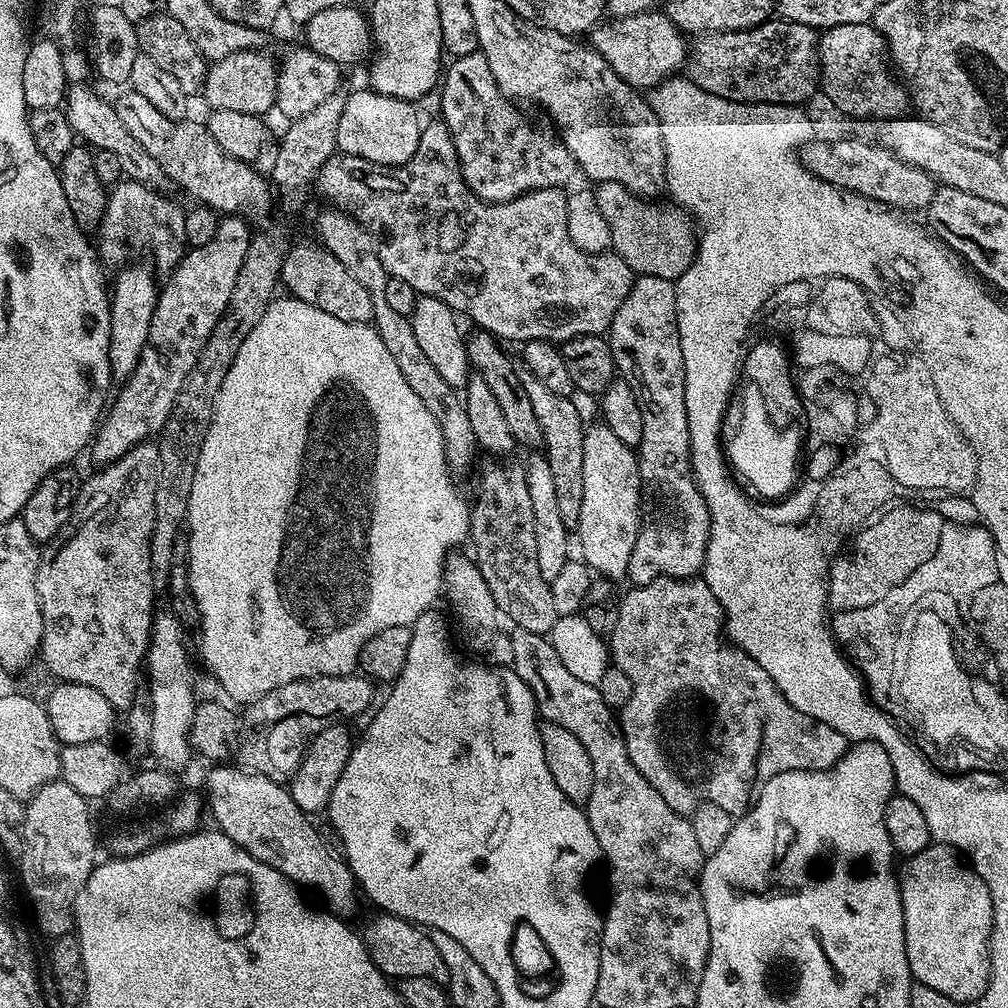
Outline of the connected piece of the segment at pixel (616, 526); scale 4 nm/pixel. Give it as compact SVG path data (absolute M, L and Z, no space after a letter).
M603 422L585 427L582 442L582 514L574 529L580 535L580 552L593 573L613 582L628 575L630 554L640 529L640 461Z

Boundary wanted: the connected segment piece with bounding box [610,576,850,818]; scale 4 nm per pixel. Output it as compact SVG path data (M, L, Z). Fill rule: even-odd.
M659 576L654 582L638 584L627 590L629 592L625 596L623 593L619 597L618 607L614 612L616 621L612 624L612 640L610 636L611 663L615 667L616 664L620 667L621 674L628 679L628 684L632 687L628 692L628 701L625 702L624 709L619 709L618 719L626 742L626 754L630 754L630 762L634 762L638 774L642 774L642 778L646 778L646 782L650 782L650 786L654 786L654 790L658 790L658 794L666 798L666 806L681 814L691 814L700 804L713 804L721 810L726 810L726 814L739 818L752 807L754 789L770 782L770 778L794 770L833 768L848 753L850 742L845 736L838 734L834 726L826 726L826 722L818 722L810 718L810 714L794 710L794 706L790 706L790 702L786 702L784 695L774 686L770 674L766 674L766 670L762 670L762 666L758 666L758 662L754 662L750 654L746 654L726 639L724 611L703 578L676 580L672 576Z

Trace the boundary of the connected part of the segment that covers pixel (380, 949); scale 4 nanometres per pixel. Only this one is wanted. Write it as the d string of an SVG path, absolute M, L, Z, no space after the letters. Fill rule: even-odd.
M376 914L368 924L368 929L363 929L362 939L368 946L368 953L374 966L384 976L399 982L406 978L430 978L442 985L448 983L446 962L442 962L442 954L438 954L431 935L420 925L411 920L403 920L400 916Z

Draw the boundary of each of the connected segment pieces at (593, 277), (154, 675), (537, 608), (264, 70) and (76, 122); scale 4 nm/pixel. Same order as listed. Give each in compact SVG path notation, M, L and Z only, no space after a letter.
M432 118L421 127L418 150L410 162L399 164L391 168L390 166L378 166L374 162L366 162L366 158L357 156L345 156L337 154L329 158L322 167L320 175L314 184L315 191L320 191L320 196L324 200L329 200L331 207L338 212L346 212L353 216L363 228L367 228L372 233L376 241L378 258L382 258L382 266L386 266L389 276L402 278L402 282L414 286L414 290L420 296L438 298L446 302L453 312L469 316L476 323L477 329L489 332L501 342L507 340L550 340L553 342L563 342L573 340L576 336L604 336L609 326L614 322L614 314L618 314L618 306L626 302L626 294L630 294L634 273L622 258L615 252L609 250L599 252L597 256L589 252L578 250L574 242L570 242L570 230L566 230L566 206L568 205L568 192L564 188L543 188L527 192L521 196L515 196L512 200L507 200L501 204L488 204L484 200L478 199L466 186L464 176L460 172L460 159L454 150L452 135L443 119Z
M171 610L157 615L152 621L152 632L148 636L146 653L146 680L148 676L147 703L152 709L152 729L148 751L151 759L165 772L180 774L180 771L194 759L188 731L196 713L196 676L192 673L192 660L184 645L185 625Z
M488 458L485 459L485 464L479 465L480 468L480 481L476 484L476 497L471 497L470 500L470 511L468 514L468 534L470 537L470 545L472 544L471 555L476 561L478 570L482 570L482 578L486 582L486 586L490 590L490 594L494 598L497 609L501 613L504 612L513 620L513 625L516 628L521 628L522 630L530 630L534 634L539 636L548 636L551 633L554 622L557 618L556 607L554 606L554 594L552 593L552 585L547 584L542 578L542 573L538 570L538 546L536 545L536 540L534 539L534 509L530 503L530 490L526 486L526 474L524 473L524 464L518 462L518 464L508 464L512 462L503 462L498 458Z
M253 50L251 52L239 52L238 54L226 54L226 58L221 60L213 60L208 64L208 73L204 75L204 87L202 89L202 97L209 105L207 106L211 111L217 112L218 110L238 110L238 114L250 114L251 116L259 116L261 118L267 117L267 112L270 113L276 107L276 87L278 86L278 64L274 59L264 53L264 50Z
M72 82L68 85L68 95L64 97L62 110L68 115L73 133L79 139L81 136L85 140L81 140L85 145L96 150L110 150L118 158L123 175L127 179L137 180L147 188L157 190L169 187L170 181L168 175L162 170L162 166L158 166L158 162L154 162L154 158L150 158L150 154L146 154L146 150L142 150L142 145L130 135L130 130L126 130L125 124L120 121L115 107L109 101L107 104L102 97L87 88L86 85Z

